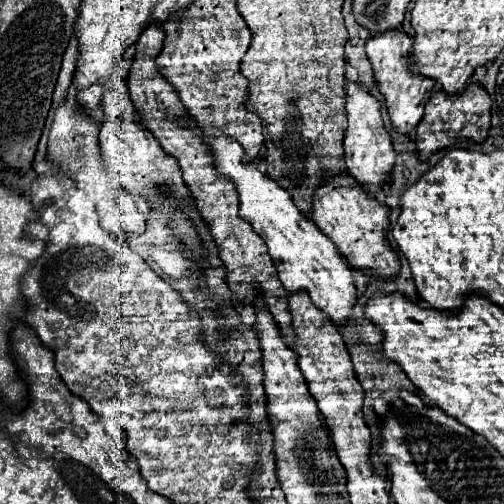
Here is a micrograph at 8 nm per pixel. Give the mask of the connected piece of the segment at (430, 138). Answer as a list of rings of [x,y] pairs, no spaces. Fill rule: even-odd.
[[[468,84],[462,94],[446,94],[444,90],[434,92],[426,104],[424,118],[416,128],[416,144],[422,160],[440,148],[452,146],[454,138],[470,138],[474,142],[486,140],[490,128],[490,108],[492,98],[480,84]]]

